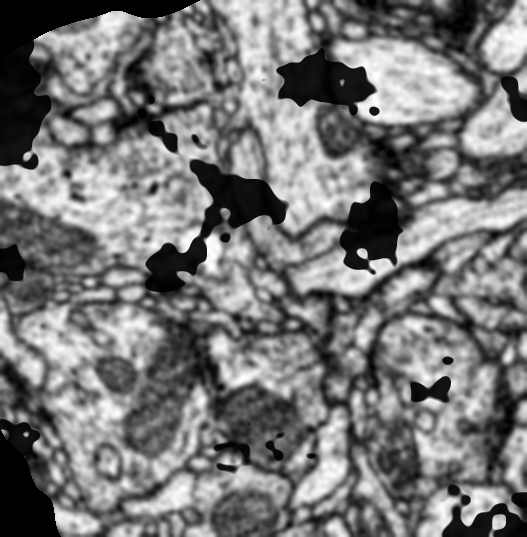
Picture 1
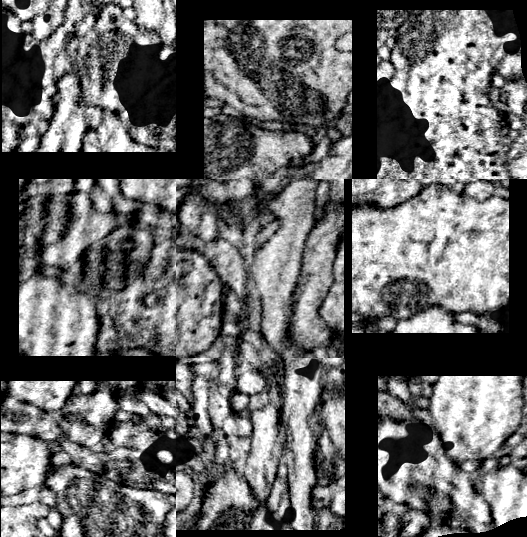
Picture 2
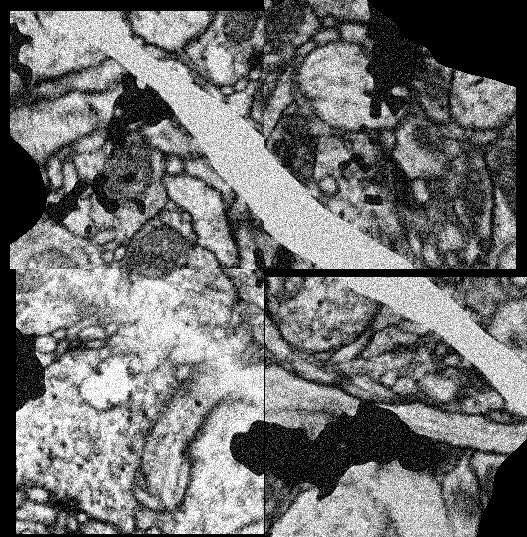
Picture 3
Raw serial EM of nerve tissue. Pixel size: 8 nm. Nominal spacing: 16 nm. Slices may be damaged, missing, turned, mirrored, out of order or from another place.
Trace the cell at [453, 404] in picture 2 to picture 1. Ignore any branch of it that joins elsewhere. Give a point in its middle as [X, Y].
[400, 84]

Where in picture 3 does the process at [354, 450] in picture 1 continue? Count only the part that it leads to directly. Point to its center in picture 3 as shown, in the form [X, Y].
[264, 92]

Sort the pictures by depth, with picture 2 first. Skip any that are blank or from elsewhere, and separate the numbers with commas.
2, 3, 1

